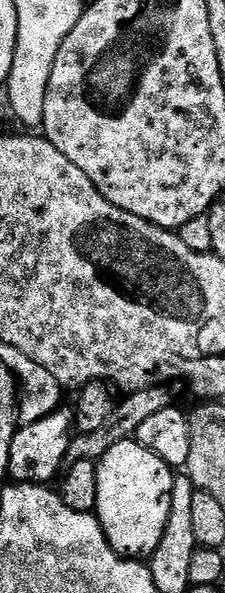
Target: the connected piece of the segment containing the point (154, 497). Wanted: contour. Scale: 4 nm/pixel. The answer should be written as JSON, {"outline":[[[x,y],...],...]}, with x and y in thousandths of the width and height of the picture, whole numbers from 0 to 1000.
{"outline":[[[600,739],[489,752],[427,786],[427,855],[444,892],[520,938],[640,941],[671,934],[729,899],[764,840],[769,791],[631,754]]]}

